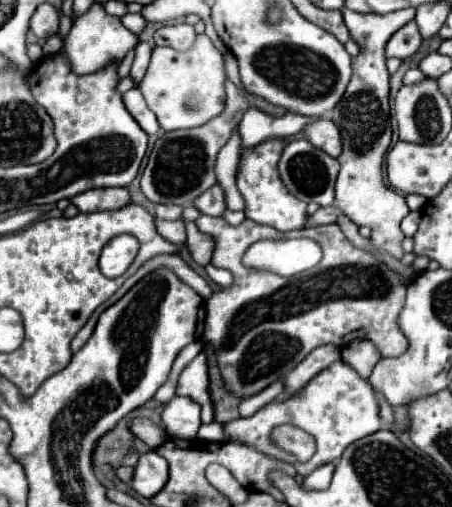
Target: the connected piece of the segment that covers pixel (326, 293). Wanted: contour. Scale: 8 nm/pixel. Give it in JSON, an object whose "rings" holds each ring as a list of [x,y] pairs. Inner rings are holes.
{"rings":[[[200,216],[196,226],[202,234],[214,238],[212,264],[230,270],[234,276],[230,288],[206,300],[204,340],[214,346],[226,388],[236,396],[258,394],[262,384],[272,384],[282,378],[298,366],[312,348],[322,344],[340,348],[350,342],[352,332],[362,328],[368,328],[368,338],[378,346],[384,358],[396,358],[406,352],[408,342],[398,328],[398,312],[406,300],[408,284],[376,256],[354,248],[338,224],[278,232],[254,220],[230,226],[224,218]],[[290,236],[308,236],[322,246],[324,258],[316,268],[292,278],[282,278],[242,266],[242,254],[250,244],[264,238]]]}

